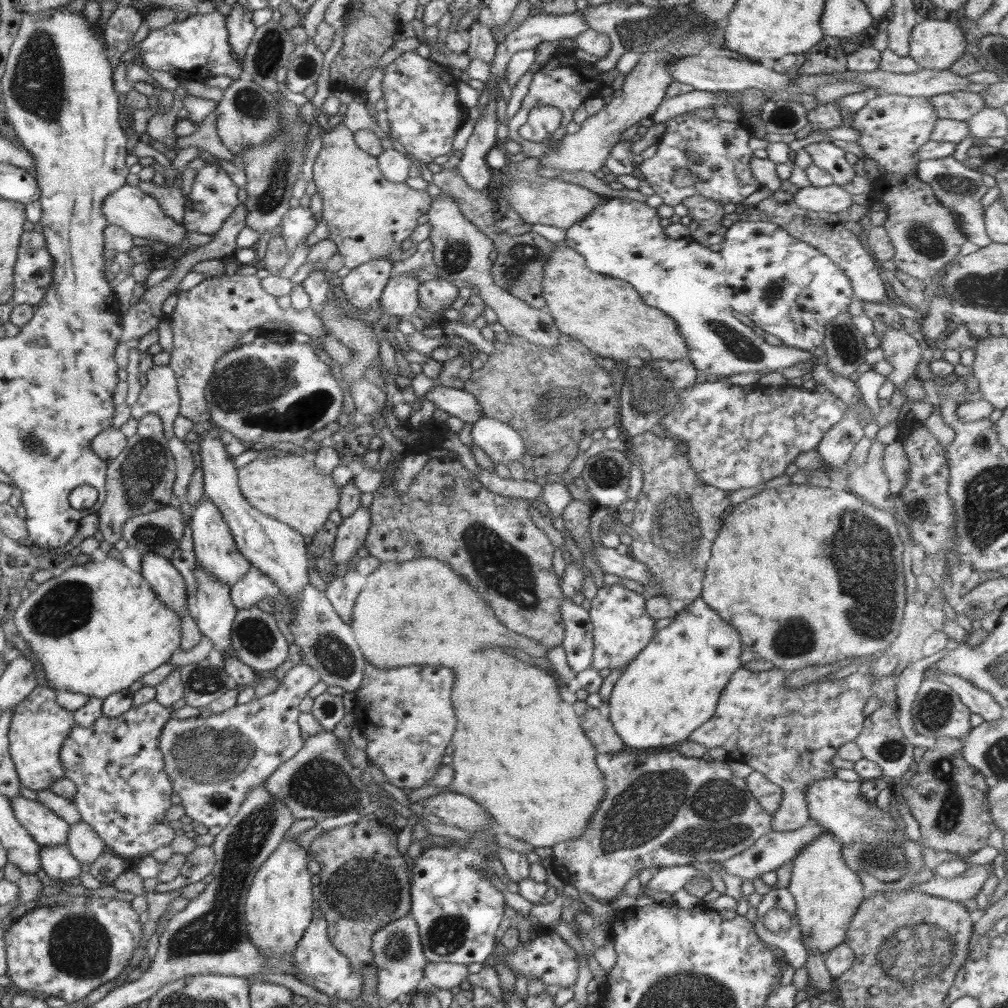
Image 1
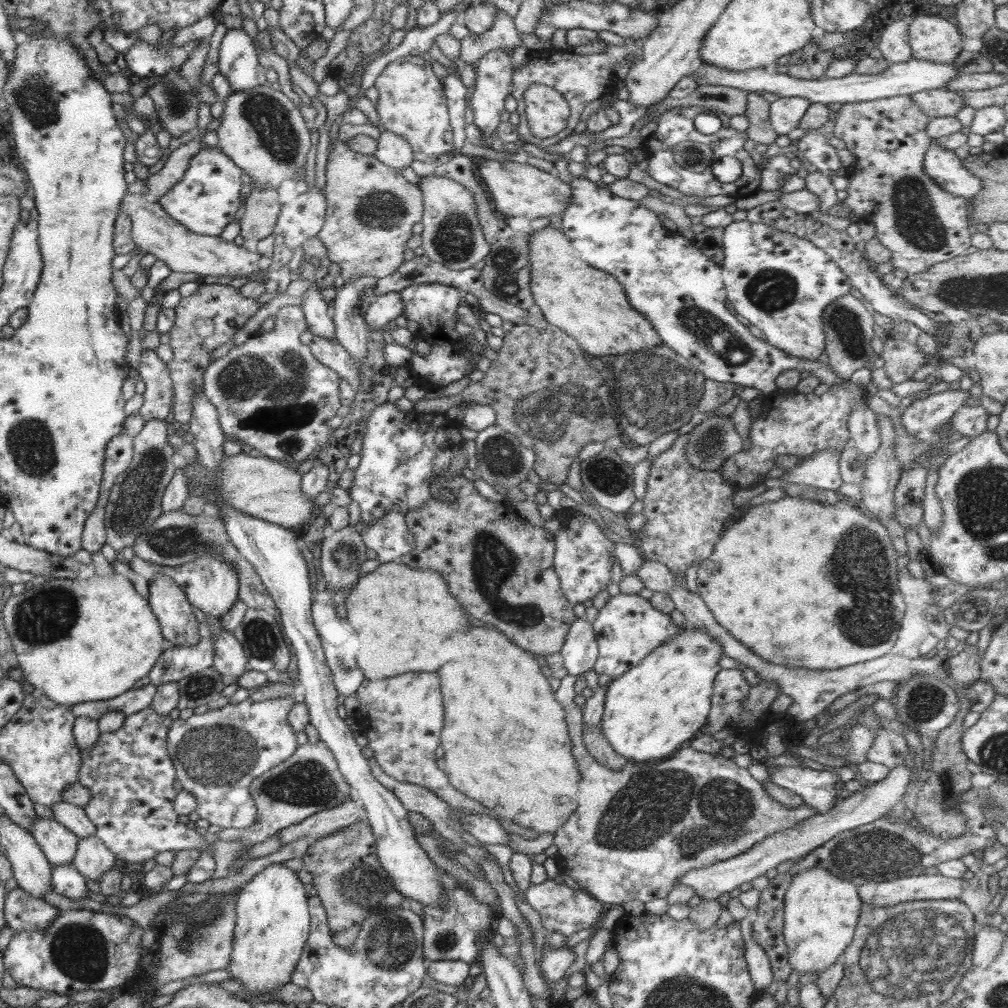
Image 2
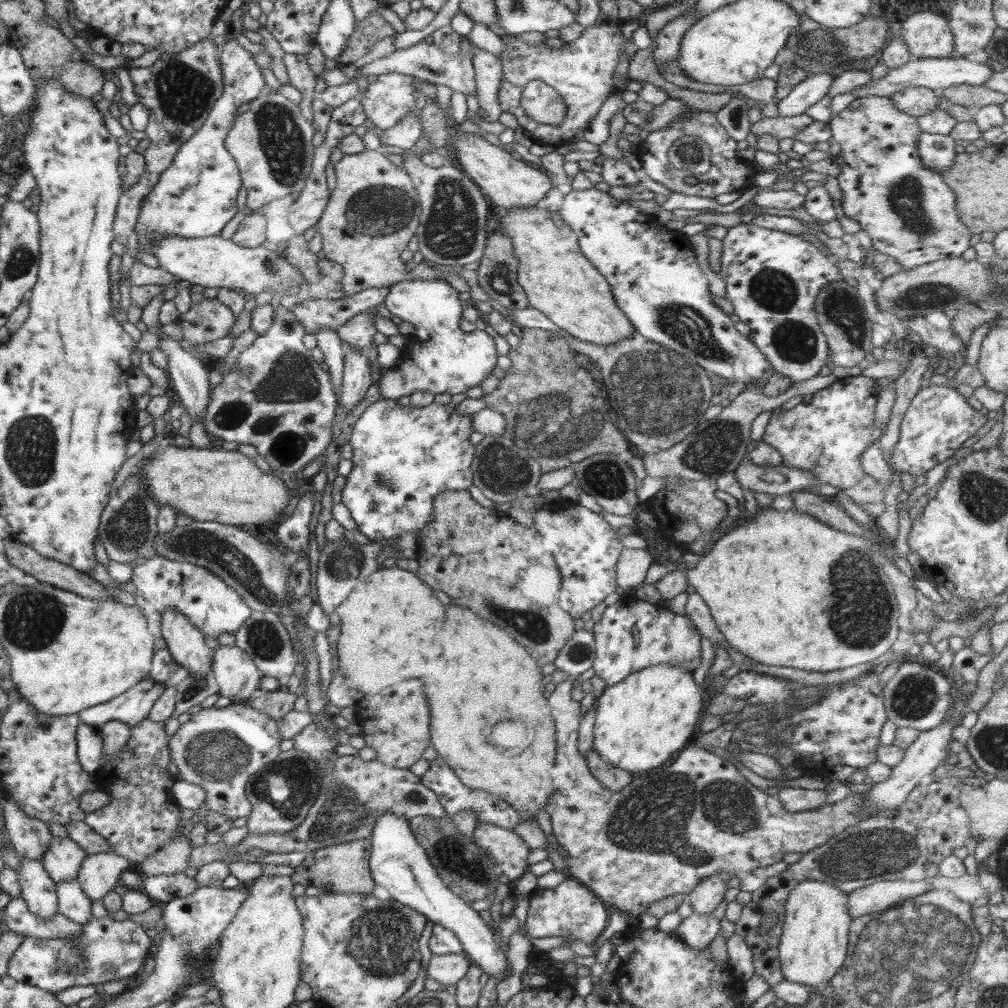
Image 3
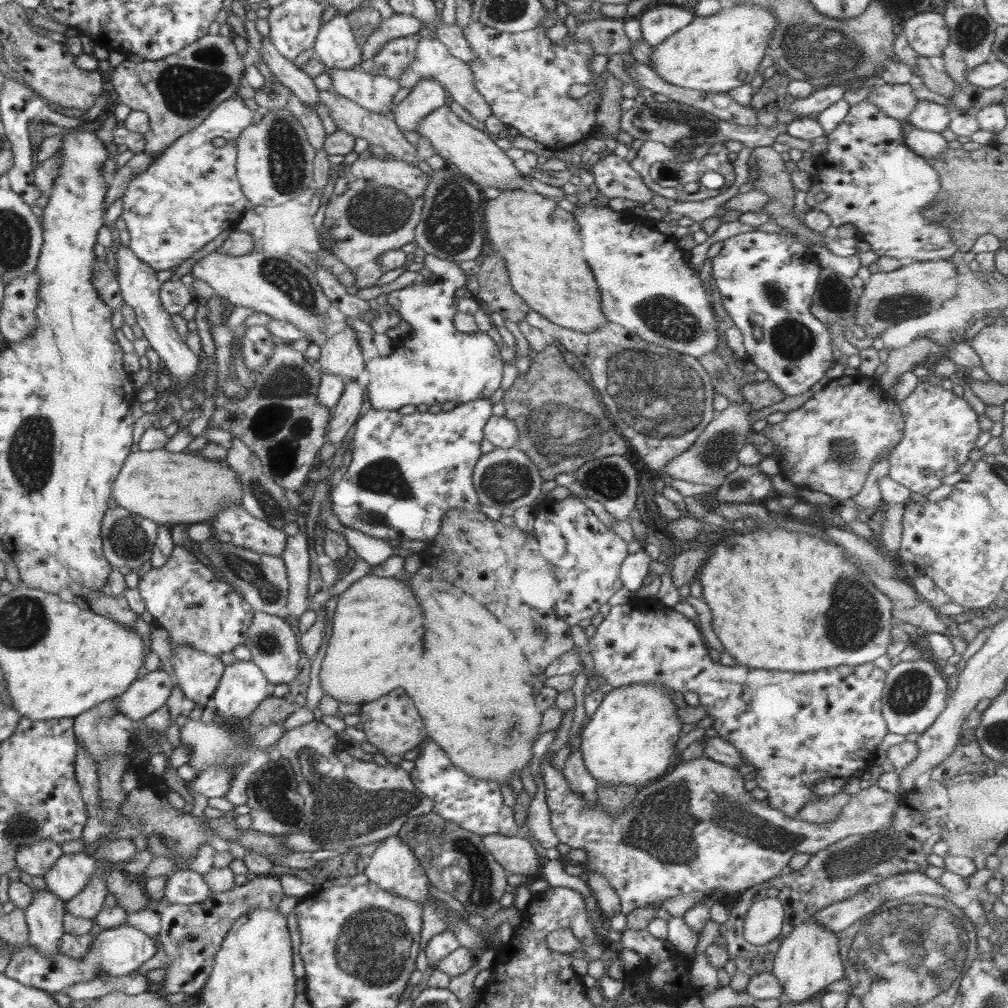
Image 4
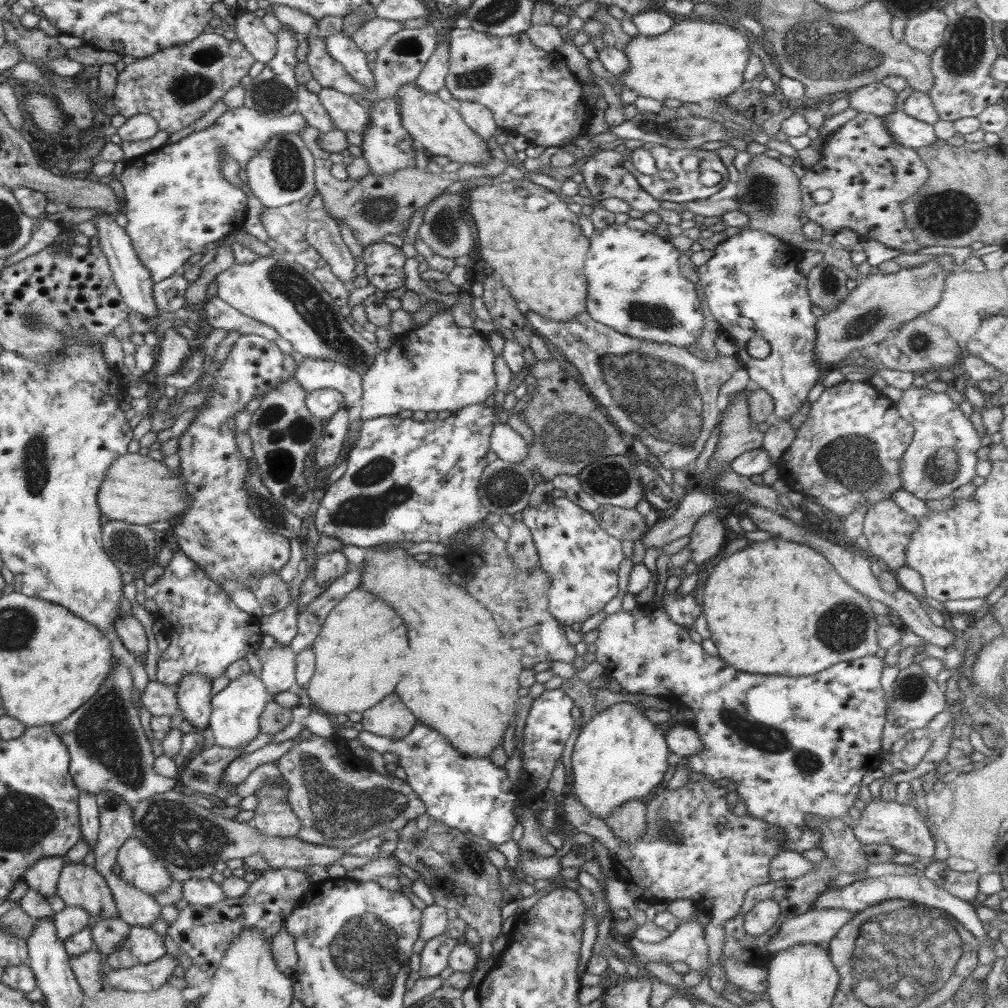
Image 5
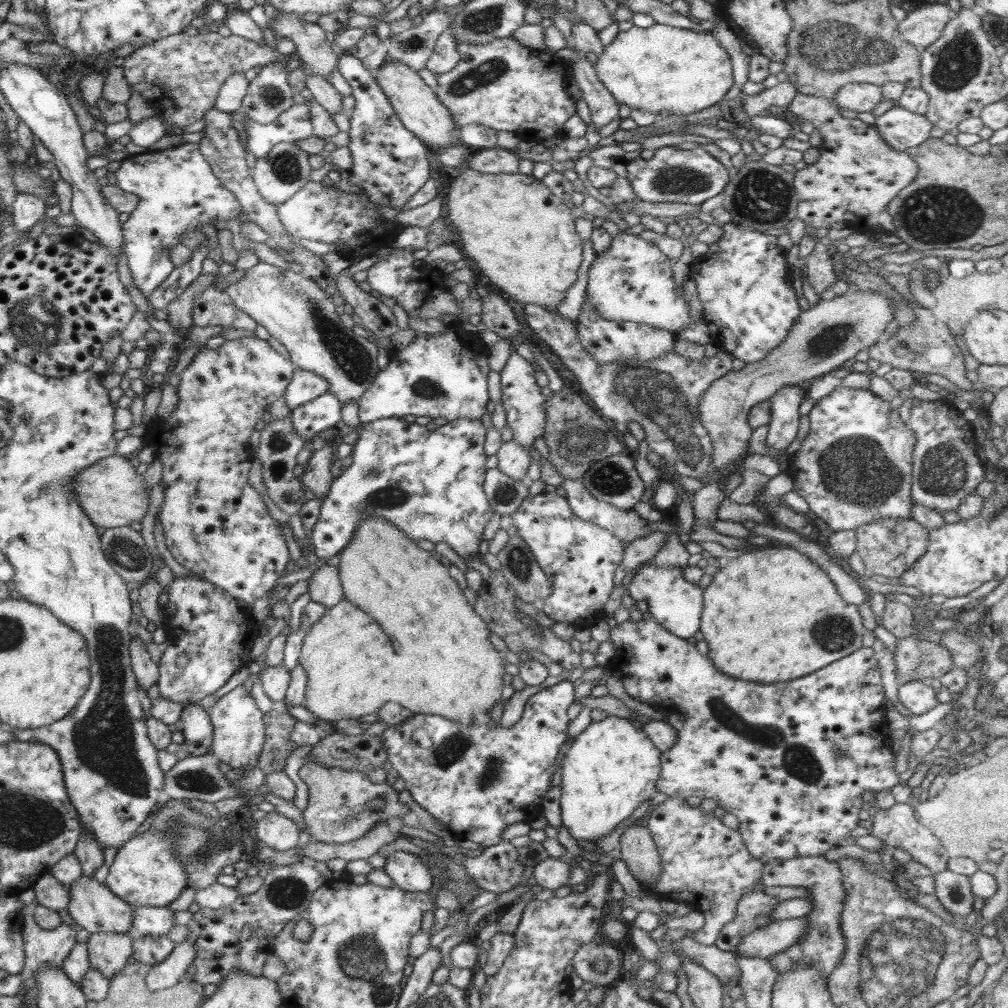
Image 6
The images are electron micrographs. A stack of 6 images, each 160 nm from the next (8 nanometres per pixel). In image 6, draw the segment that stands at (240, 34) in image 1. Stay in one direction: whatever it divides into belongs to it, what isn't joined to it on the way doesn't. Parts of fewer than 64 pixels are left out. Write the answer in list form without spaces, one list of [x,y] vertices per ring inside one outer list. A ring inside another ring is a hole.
[[[308,103],[292,105],[270,124],[254,122],[243,114],[241,120],[248,134],[246,151],[259,159],[280,142],[294,143],[310,138],[313,134],[310,109]],[[182,144],[175,148],[160,151],[149,151],[138,154],[128,155],[122,160],[122,164],[118,170],[115,170],[116,182],[118,187],[126,192],[135,194],[138,198],[138,206],[130,212],[130,217],[122,224],[124,237],[124,250],[126,253],[126,260],[128,260],[128,268],[130,268],[134,286],[142,292],[142,294],[149,298],[164,282],[165,278],[173,271],[175,267],[171,261],[169,248],[177,245],[180,236],[186,230],[194,230],[202,223],[211,223],[213,220],[227,220],[239,219],[240,210],[242,210],[238,199],[228,190],[217,178],[213,175],[212,169],[207,160],[204,160],[202,153],[200,153],[200,145]]]

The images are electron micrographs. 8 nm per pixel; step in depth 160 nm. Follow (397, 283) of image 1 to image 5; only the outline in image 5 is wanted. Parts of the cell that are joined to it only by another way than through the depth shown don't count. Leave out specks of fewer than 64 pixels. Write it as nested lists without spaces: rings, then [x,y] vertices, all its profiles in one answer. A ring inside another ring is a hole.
[[[306,358],[295,370],[295,378],[308,394],[322,388],[338,390],[344,397],[346,409],[352,409],[362,397],[362,375],[334,361]]]

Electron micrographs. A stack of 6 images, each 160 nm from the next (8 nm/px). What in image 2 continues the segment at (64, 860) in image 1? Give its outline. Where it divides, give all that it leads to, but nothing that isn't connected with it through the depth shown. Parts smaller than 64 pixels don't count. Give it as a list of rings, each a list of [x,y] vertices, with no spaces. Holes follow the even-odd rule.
[[[73,863],[52,867],[51,882],[53,890],[72,900],[86,899],[88,889],[84,876],[76,870]]]

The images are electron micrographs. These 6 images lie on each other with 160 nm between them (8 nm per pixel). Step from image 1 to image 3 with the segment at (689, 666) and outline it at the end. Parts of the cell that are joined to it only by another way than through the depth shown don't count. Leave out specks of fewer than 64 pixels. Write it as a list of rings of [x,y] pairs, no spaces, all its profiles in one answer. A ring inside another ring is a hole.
[[[655,664],[629,674],[624,680],[612,686],[607,685],[596,700],[596,718],[593,730],[593,749],[604,759],[627,770],[633,776],[646,774],[654,768],[667,764],[686,746],[688,739],[696,736],[704,704],[702,693],[694,681],[694,670],[687,670],[677,664]]]

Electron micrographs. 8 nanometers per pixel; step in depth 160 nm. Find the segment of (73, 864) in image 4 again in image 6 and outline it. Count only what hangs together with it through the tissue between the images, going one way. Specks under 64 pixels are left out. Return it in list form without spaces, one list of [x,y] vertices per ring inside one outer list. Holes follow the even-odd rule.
[[[80,877],[72,887],[67,888],[70,916],[79,928],[95,932],[129,932],[133,925],[133,908],[116,897],[108,886],[98,882],[94,877]]]

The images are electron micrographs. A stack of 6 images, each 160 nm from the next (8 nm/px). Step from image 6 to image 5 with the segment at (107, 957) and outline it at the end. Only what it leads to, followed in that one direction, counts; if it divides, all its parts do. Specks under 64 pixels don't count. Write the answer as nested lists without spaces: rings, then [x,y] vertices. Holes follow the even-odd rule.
[[[119,916],[112,918],[100,917],[100,921],[91,928],[91,937],[94,939],[94,950],[103,955],[110,955],[116,948],[123,945],[127,939],[131,926],[126,924]]]

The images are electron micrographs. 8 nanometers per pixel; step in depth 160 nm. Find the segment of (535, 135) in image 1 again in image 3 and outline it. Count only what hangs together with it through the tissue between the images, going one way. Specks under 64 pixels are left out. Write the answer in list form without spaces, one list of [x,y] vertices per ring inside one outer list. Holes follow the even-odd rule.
[[[532,80],[524,86],[521,105],[536,122],[558,126],[565,117],[565,102],[560,93],[545,82]]]

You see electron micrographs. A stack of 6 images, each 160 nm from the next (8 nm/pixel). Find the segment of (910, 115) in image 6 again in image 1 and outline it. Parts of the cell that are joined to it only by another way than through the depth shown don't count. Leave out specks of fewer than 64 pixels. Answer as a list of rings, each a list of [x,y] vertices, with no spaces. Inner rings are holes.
[[[944,157],[921,160],[917,164],[916,176],[931,186],[936,198],[944,206],[950,207],[959,216],[960,230],[967,236],[967,240],[977,244],[979,248],[991,243],[985,229],[984,209],[980,205],[980,199],[989,190],[982,181],[982,172],[970,169],[964,163],[960,163],[954,157]]]

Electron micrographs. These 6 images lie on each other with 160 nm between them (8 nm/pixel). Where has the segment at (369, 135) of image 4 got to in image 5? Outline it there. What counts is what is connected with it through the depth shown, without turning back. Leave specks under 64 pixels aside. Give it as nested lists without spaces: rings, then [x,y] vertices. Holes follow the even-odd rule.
[[[322,87],[317,95],[336,129],[358,132],[358,134],[362,134],[364,129],[367,129],[369,125],[367,108],[354,101],[349,94]]]

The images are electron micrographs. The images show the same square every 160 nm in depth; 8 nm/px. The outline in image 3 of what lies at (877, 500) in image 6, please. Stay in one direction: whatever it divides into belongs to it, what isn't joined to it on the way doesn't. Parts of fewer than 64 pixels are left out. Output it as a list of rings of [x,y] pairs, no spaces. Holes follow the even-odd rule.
[[[865,374],[860,376],[850,376],[849,378],[837,379],[833,384],[830,384],[827,388],[816,392],[812,396],[808,396],[807,400],[803,403],[798,404],[792,410],[782,410],[778,412],[778,414],[773,414],[772,418],[768,422],[766,429],[764,431],[763,437],[761,438],[766,444],[773,446],[778,450],[778,452],[782,455],[783,464],[786,466],[791,466],[792,468],[801,468],[801,470],[809,470],[809,472],[814,472],[816,477],[820,478],[820,483],[826,485],[832,485],[839,489],[839,491],[846,491],[856,485],[856,483],[862,480],[862,477],[865,476],[865,472],[861,467],[861,456],[866,447],[873,441],[879,440],[879,438],[883,435],[883,430],[876,428],[874,426],[874,412],[877,406],[877,401],[879,397],[880,389],[879,385],[876,381],[872,380],[872,378],[867,378]]]

